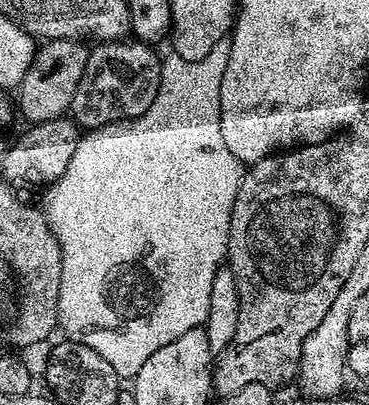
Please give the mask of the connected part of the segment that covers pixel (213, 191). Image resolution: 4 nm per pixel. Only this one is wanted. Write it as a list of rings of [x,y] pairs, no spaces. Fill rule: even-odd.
[[[223,37],[223,38],[221,38],[221,39],[220,39],[220,40],[219,40],[219,42],[217,42],[217,44],[216,44],[216,45],[215,45],[215,46],[213,46],[213,48],[212,48],[212,49],[211,49],[211,53],[207,53],[207,57],[203,57],[203,58],[202,58],[202,59],[200,59],[200,60],[199,60],[199,61],[187,61],[187,60],[186,60],[186,59],[180,59],[180,57],[179,57],[179,56],[177,56],[177,54],[176,54],[176,53],[173,53],[173,54],[170,54],[170,59],[167,59],[167,57],[165,57],[165,58],[162,58],[162,59],[161,59],[161,80],[160,80],[160,81],[159,81],[159,93],[158,93],[158,94],[157,94],[157,96],[156,96],[156,97],[155,97],[155,101],[154,101],[154,102],[153,102],[153,104],[152,104],[152,105],[151,105],[151,109],[147,109],[147,113],[143,113],[143,114],[142,114],[142,115],[141,115],[141,116],[140,116],[140,117],[139,117],[139,118],[138,118],[138,119],[135,119],[135,120],[132,120],[132,121],[126,121],[126,122],[123,122],[123,123],[110,123],[110,124],[109,124],[109,126],[108,126],[108,127],[99,127],[99,128],[96,128],[96,129],[93,129],[93,130],[90,130],[90,131],[89,131],[89,132],[88,132],[88,133],[85,133],[85,134],[82,134],[82,137],[81,137],[81,140],[80,140],[80,141],[79,141],[79,145],[78,145],[78,146],[77,146],[77,148],[76,148],[76,149],[75,149],[75,157],[71,157],[71,165],[67,165],[67,173],[63,173],[63,177],[59,177],[59,178],[58,178],[58,179],[56,179],[56,181],[55,181],[55,182],[53,182],[53,183],[52,183],[52,184],[51,184],[51,186],[50,186],[50,187],[49,187],[49,188],[48,188],[48,190],[46,190],[46,191],[49,191],[49,192],[47,192],[47,193],[46,193],[46,195],[45,195],[45,204],[43,204],[43,210],[44,210],[44,213],[45,213],[45,220],[47,220],[47,221],[48,221],[48,223],[49,223],[49,227],[50,227],[50,228],[51,228],[51,229],[52,229],[52,231],[53,231],[53,236],[55,236],[55,237],[56,237],[56,239],[57,239],[57,240],[58,240],[58,241],[59,241],[59,249],[60,249],[60,250],[61,250],[61,257],[60,257],[60,260],[59,260],[59,278],[58,278],[58,281],[57,281],[57,322],[58,322],[58,324],[59,324],[59,327],[60,327],[60,330],[61,330],[61,331],[62,331],[62,332],[63,332],[63,331],[64,331],[64,330],[65,330],[65,335],[64,335],[64,338],[65,338],[65,339],[66,339],[66,340],[69,340],[69,341],[72,341],[72,342],[74,342],[74,343],[82,343],[82,344],[83,344],[83,345],[87,345],[87,349],[95,349],[95,353],[99,353],[99,357],[103,357],[103,361],[107,361],[107,365],[111,365],[111,369],[115,369],[115,373],[116,373],[116,374],[117,374],[117,375],[118,375],[118,376],[119,376],[119,377],[120,377],[120,378],[121,378],[121,379],[122,379],[122,380],[125,380],[125,381],[129,381],[129,380],[132,380],[132,378],[133,378],[133,376],[135,376],[135,375],[137,375],[137,374],[138,374],[138,373],[139,373],[139,369],[143,369],[143,364],[145,364],[145,363],[146,363],[146,361],[147,361],[147,357],[151,357],[151,353],[159,353],[159,349],[163,349],[163,345],[171,345],[171,341],[175,341],[175,340],[176,340],[176,339],[178,339],[178,338],[179,338],[179,337],[183,337],[183,333],[187,333],[187,332],[188,332],[188,331],[190,331],[190,330],[191,330],[191,329],[195,329],[195,328],[196,328],[196,327],[200,327],[200,328],[204,328],[204,325],[205,325],[205,322],[206,322],[206,321],[207,321],[207,317],[208,317],[208,309],[209,309],[209,308],[210,308],[210,300],[211,300],[211,285],[213,285],[213,284],[214,284],[214,280],[215,280],[215,275],[216,275],[216,273],[217,273],[217,271],[218,271],[218,270],[220,270],[220,269],[221,269],[221,268],[222,268],[222,267],[223,267],[223,264],[224,264],[224,263],[225,263],[225,262],[226,262],[226,259],[227,259],[227,256],[228,256],[228,253],[229,253],[229,230],[230,230],[230,229],[231,229],[231,209],[232,209],[232,208],[233,208],[233,206],[234,206],[234,205],[235,205],[235,197],[236,197],[236,196],[237,196],[237,194],[238,194],[238,193],[239,193],[239,185],[240,185],[240,184],[241,184],[241,177],[242,177],[242,174],[243,174],[243,164],[241,164],[241,163],[240,163],[240,162],[239,162],[239,161],[238,161],[238,160],[237,160],[237,158],[236,158],[236,157],[235,157],[235,153],[231,153],[231,149],[227,149],[227,144],[225,144],[225,142],[223,142],[223,129],[222,129],[222,128],[221,128],[221,86],[222,86],[222,85],[223,85],[223,73],[224,73],[224,72],[225,72],[225,70],[226,70],[226,69],[227,69],[227,61],[228,61],[228,60],[229,60],[229,39],[228,39],[228,38],[225,38],[225,37]]]

